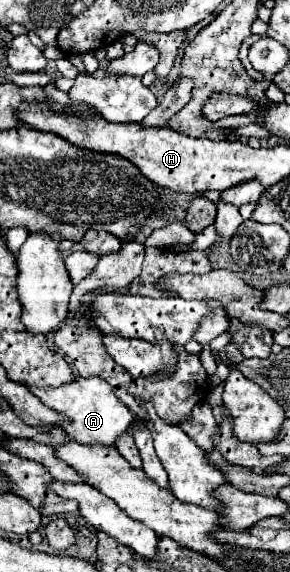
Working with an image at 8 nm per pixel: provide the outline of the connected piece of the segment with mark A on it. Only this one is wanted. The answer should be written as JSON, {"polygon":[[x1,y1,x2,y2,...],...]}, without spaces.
{"polygon":[[75,377,69,383,63,383,59,387,29,387,29,391,39,397,47,407,65,413,71,421,65,423,63,427,71,437,77,437,77,441,83,441,85,445,91,443,103,443,103,445,113,445,115,437,121,433,127,433,129,423,133,421,133,413,121,405,121,401,113,395,111,387,101,381,101,377]]}

